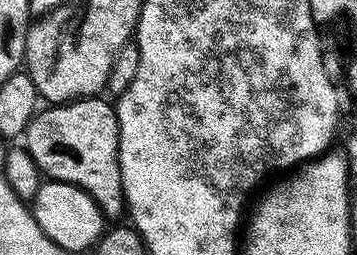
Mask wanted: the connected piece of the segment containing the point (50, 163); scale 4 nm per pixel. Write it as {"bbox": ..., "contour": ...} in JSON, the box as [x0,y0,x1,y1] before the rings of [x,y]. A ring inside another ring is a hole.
{"bbox":[24,96,126,218],"contour":[[[100,96],[83,97],[81,100],[43,107],[30,119],[30,125],[26,127],[24,146],[32,154],[43,177],[83,188],[98,203],[103,217],[110,218],[126,212],[126,199],[118,161],[118,113],[111,101],[108,103],[102,99]]]}

